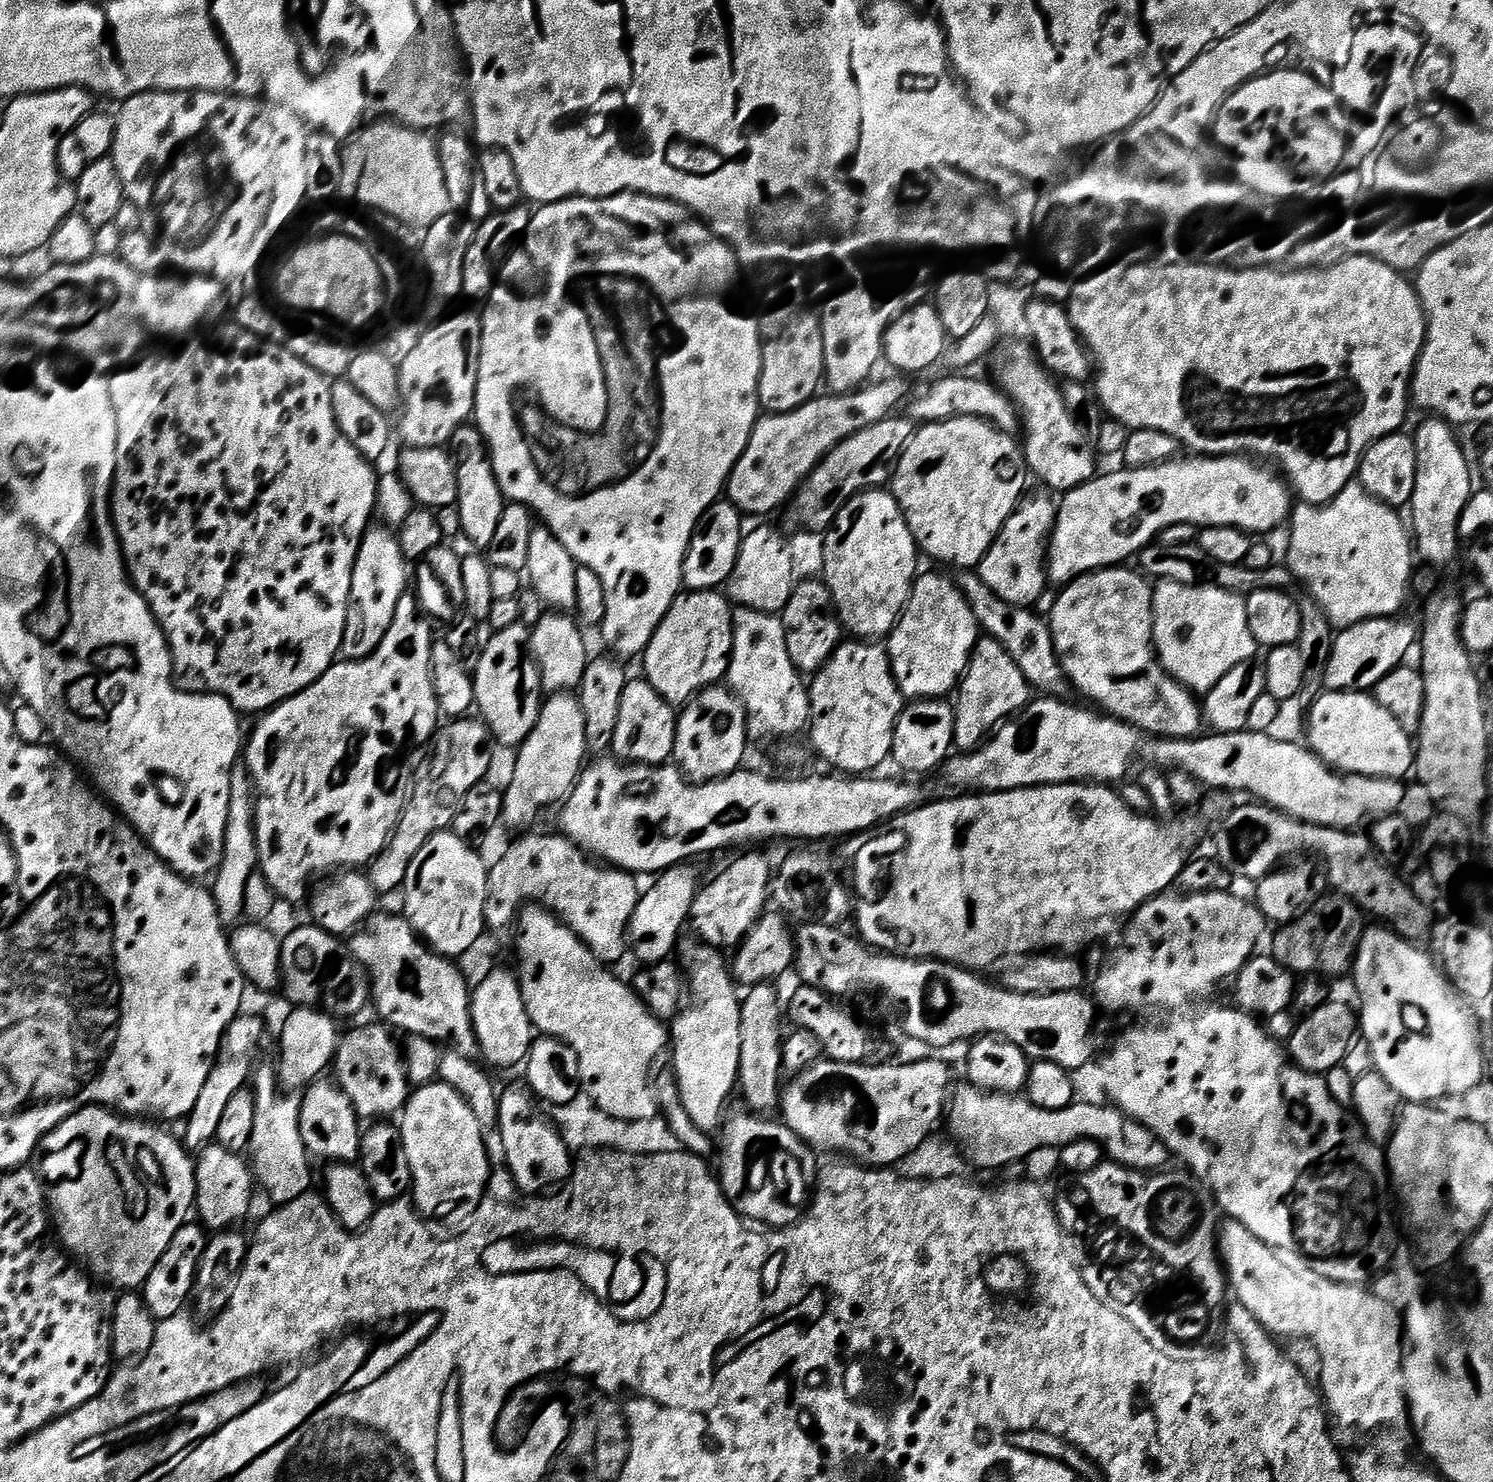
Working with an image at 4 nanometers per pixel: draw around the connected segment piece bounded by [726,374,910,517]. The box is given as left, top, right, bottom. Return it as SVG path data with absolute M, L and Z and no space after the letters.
M892 374L889 380L880 380L877 384L865 383L856 389L855 392L843 394L817 395L815 400L806 402L798 410L793 412L774 412L761 415L756 421L754 430L750 434L750 442L746 442L746 450L742 450L742 458L734 466L734 470L728 479L726 489L727 499L745 517L768 516L776 512L780 507L787 505L801 484L808 479L808 476L816 467L846 438L858 434L866 426L874 426L874 422L882 422L893 415L896 407L903 405L909 399L908 384L903 375Z

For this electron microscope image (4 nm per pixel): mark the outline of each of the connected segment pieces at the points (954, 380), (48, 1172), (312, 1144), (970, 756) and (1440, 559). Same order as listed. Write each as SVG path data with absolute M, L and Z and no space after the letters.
M944 376L936 380L925 392L920 392L907 401L907 415L917 425L933 424L939 420L949 420L955 416L969 416L979 420L987 420L998 430L1009 434L1021 431L1022 421L1016 404L991 379L979 380L976 376Z
M89 1106L81 1108L73 1116L63 1120L52 1132L46 1133L40 1139L38 1175L44 1186L44 1199L61 1247L93 1277L105 1280L107 1283L112 1282L120 1287L120 1290L136 1290L144 1284L159 1258L162 1258L162 1254L166 1252L166 1247L170 1246L174 1234L183 1224L187 1223L188 1211L190 1213L193 1211L196 1202L196 1166L189 1149L185 1148L177 1137L175 1140L170 1133L163 1132L162 1129L155 1128L155 1126L160 1127L144 1118L129 1118L127 1115L103 1106Z
M335 1079L313 1080L303 1089L300 1102L300 1129L302 1142L313 1157L321 1156L324 1162L359 1161L362 1139L360 1124L362 1120L357 1115L355 1106Z
M1033 699L1027 708L999 725L994 735L985 740L979 748L967 754L956 754L960 756L953 755L943 765L942 773L944 772L950 783L961 784L964 787L961 789L983 790L985 793L1009 792L1011 788L1035 788L1038 784L1116 782L1112 780L1120 779L1123 781L1132 759L1144 748L1145 733L1132 724L1125 724L1124 721L1116 719L1115 716L1088 708L1063 704L1060 700Z
M1424 418L1414 431L1418 454L1418 478L1414 478L1414 494L1410 511L1414 548L1428 564L1452 564L1460 552L1460 518L1474 491L1472 468L1468 456L1456 437L1457 429L1443 418Z

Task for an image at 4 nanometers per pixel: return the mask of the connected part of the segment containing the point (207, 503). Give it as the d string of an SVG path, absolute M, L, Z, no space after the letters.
M231 327L217 334L216 344L220 348L188 344L173 356L140 358L131 366L121 367L111 373L108 381L110 398L118 418L112 523L120 536L120 551L124 554L124 563L128 565L129 577L152 607L152 613L160 623L164 637L168 639L172 663L183 687L194 692L224 696L241 714L263 714L318 682L318 678L322 678L322 674L326 674L326 670L337 663L341 655L340 647L345 647L344 631L354 566L362 538L373 523L372 512L374 516L378 508L378 472L340 433L334 418L332 384L328 377L318 374L318 370L311 368L283 344L258 336L247 328Z

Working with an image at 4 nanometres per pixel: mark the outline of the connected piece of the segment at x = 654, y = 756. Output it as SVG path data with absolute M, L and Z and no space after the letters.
M629 679L626 690L622 690L622 707L618 709L618 726L614 730L611 755L629 764L669 763L673 759L677 719L677 709L667 704L647 680Z

